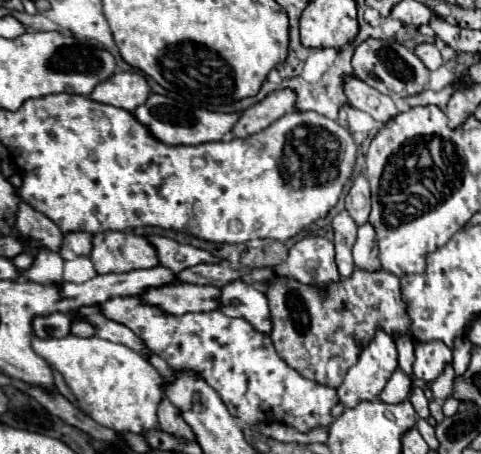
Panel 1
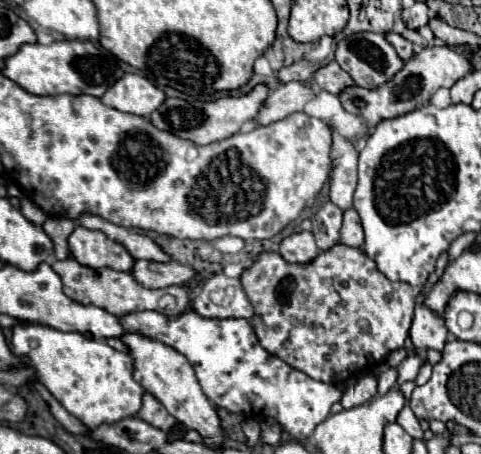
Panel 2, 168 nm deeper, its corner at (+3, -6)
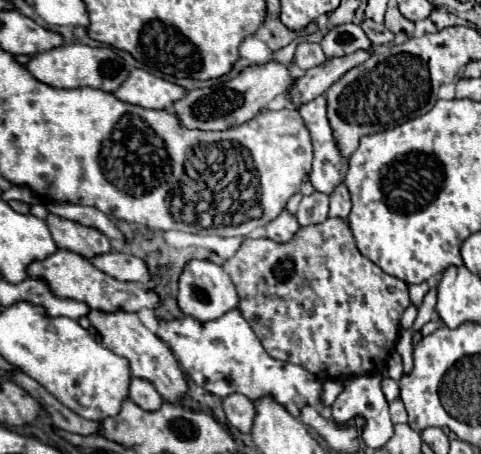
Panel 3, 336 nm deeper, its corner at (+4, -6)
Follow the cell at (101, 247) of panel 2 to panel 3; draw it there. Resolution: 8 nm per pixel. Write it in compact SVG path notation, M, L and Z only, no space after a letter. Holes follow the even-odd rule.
M50 214L46 218L46 222L48 222L48 228L50 228L52 238L58 248L72 250L84 258L94 258L100 254L114 252L114 248L110 246L110 240L96 228L88 228L88 226L70 222L70 220L64 220L54 214Z

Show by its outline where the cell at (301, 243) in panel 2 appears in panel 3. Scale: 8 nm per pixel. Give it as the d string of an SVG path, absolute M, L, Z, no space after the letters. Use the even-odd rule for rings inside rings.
M284 210L276 220L272 220L272 222L266 226L266 236L268 236L270 240L278 242L278 244L284 244L284 242L292 240L298 230L300 230L298 220Z

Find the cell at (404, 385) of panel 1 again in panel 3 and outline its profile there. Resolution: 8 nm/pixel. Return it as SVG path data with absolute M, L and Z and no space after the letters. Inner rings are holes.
M326 380L322 386L324 386L324 396L320 402L324 406L332 406L334 400L338 398L338 394L344 390L344 382L342 380Z

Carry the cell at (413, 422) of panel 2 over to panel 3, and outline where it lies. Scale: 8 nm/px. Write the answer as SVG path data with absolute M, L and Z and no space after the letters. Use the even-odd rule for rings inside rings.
M396 400L396 402L390 404L390 416L392 416L394 424L406 424L408 422L406 408L404 408L404 404L400 400Z

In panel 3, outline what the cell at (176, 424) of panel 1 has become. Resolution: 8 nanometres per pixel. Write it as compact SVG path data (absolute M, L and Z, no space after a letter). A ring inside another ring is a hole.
M132 378L130 400L146 412L156 412L162 406L162 398L156 392L156 388L148 380L140 380L140 378Z

